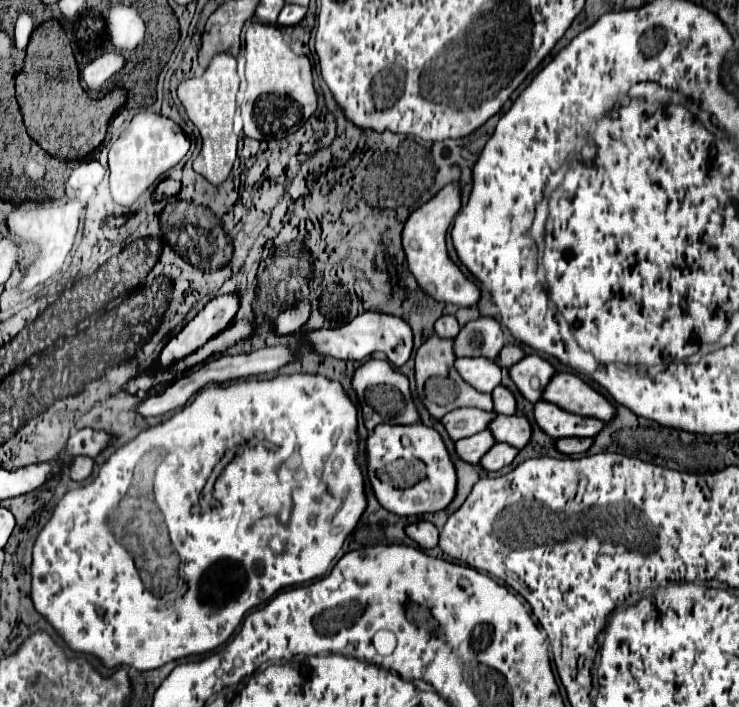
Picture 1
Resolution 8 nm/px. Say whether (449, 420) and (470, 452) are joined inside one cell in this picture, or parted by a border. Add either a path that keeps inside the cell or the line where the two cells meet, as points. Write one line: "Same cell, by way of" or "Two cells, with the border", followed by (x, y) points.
Two cells, with the border (456, 442), (462, 440), (463, 438), (473, 436), (473, 434), (478, 434), (483, 430), (489, 429)

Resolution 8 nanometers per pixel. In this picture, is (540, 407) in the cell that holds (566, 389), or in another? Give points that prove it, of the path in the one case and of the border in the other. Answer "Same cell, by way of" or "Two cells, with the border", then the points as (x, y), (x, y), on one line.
Two cells, with the border (542, 401), (557, 404), (559, 408), (573, 414), (594, 419), (598, 418), (604, 423)

